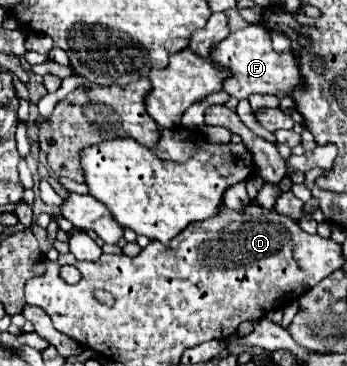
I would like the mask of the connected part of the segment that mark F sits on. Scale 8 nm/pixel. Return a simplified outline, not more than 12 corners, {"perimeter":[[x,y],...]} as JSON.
{"perimeter":[[262,24],[210,52],[230,76],[224,90],[290,94],[300,84],[292,52],[272,50]]}

